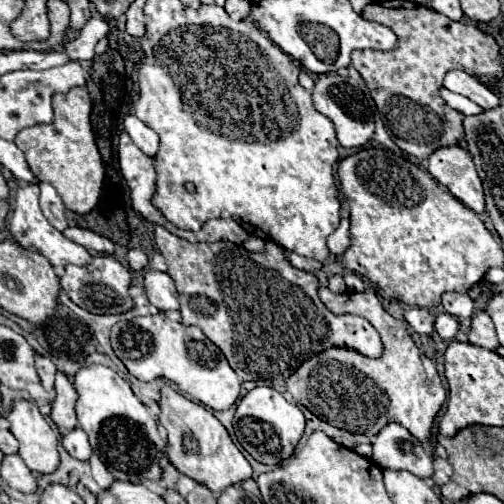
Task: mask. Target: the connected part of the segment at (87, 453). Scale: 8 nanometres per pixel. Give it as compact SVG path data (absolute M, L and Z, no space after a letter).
M75 428L73 432L65 434L63 436L63 446L65 450L77 458L77 460L89 460L93 456L93 450L91 450L91 444L89 444L89 438L85 436L85 432L81 428Z

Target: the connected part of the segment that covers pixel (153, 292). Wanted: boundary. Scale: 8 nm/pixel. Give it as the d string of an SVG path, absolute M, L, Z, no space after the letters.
M145 270L145 290L147 290L147 298L153 306L157 306L159 310L177 310L179 308L179 300L177 300L177 290L173 284L173 278L165 272L159 270Z

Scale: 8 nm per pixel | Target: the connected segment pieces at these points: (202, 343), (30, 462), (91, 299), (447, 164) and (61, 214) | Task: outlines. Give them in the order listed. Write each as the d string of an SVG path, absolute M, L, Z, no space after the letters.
M165 314L137 316L133 320L121 320L111 328L111 346L135 378L143 382L167 378L187 396L211 410L227 410L239 398L239 376L229 366L223 352L197 326L183 326L181 322L169 320Z
M19 400L13 404L7 420L19 440L19 456L25 464L39 474L55 472L61 462L57 452L59 434L49 426L39 408L29 400Z
M95 256L91 264L87 266L67 266L65 276L61 278L61 288L69 294L69 298L79 304L81 308L87 308L89 312L95 314L119 314L129 308L133 308L131 296L129 296L129 284L131 284L131 274L125 266L121 266L113 256Z
M461 146L439 148L429 156L429 174L445 186L453 196L457 196L465 206L481 214L485 210L483 186L477 176L475 164L469 152Z
M39 182L39 188L41 188L41 198L39 198L39 204L41 204L41 210L45 214L45 218L57 228L57 230L65 230L67 228L67 218L65 218L65 206L63 206L63 200L61 196L57 194L57 190L47 184L47 182Z

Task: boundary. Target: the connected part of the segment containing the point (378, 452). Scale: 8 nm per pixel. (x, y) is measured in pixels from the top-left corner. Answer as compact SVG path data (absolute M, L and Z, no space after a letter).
M395 422L387 424L373 438L371 460L381 468L407 470L419 478L429 478L433 474L433 458L425 452L423 442Z

